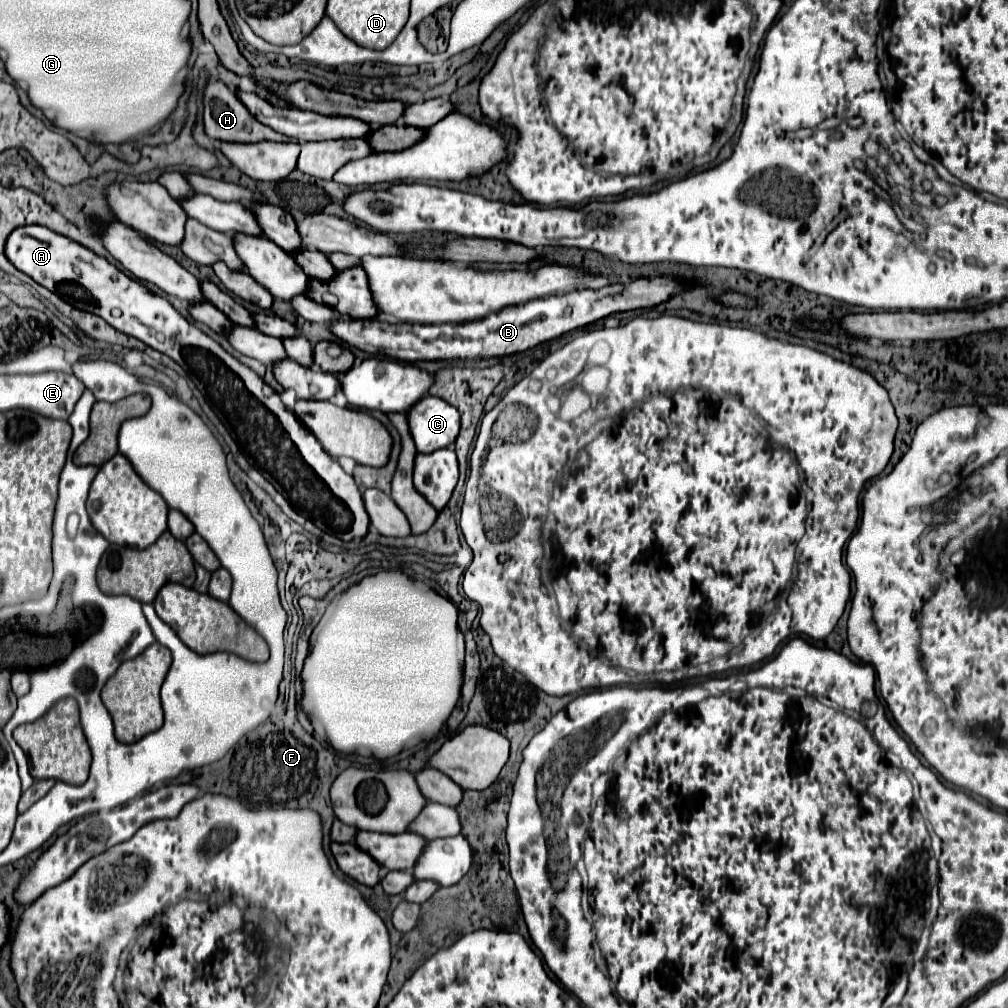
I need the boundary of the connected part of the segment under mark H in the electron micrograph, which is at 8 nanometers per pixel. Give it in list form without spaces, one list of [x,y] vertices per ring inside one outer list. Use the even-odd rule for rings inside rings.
[[[222,81],[208,83],[204,91],[204,127],[210,139],[224,141],[224,143],[260,143],[260,141],[274,141],[274,143],[300,143],[294,137],[286,137],[282,133],[276,133],[268,125],[256,121],[250,111],[244,107],[244,103],[236,97],[232,89],[228,89]]]

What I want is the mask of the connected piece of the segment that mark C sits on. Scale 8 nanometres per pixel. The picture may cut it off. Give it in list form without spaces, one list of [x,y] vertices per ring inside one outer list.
[[[426,395],[408,411],[408,423],[420,453],[448,447],[460,433],[460,413],[440,397]]]

